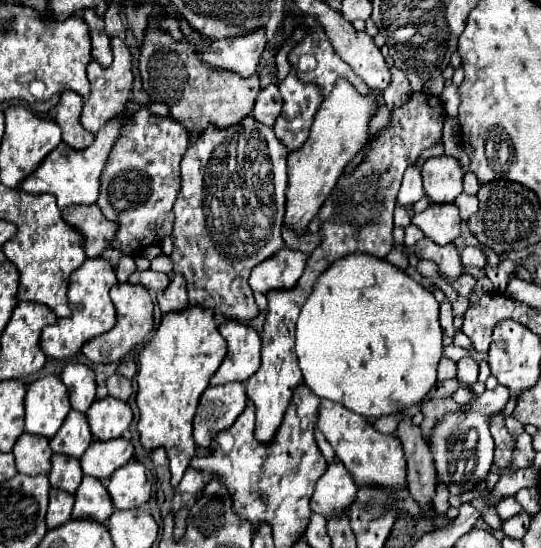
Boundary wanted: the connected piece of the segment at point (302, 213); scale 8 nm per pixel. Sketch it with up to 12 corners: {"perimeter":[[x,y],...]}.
{"perimeter":[[339,79],[287,157],[285,227],[303,233],[367,143],[379,105]]}

